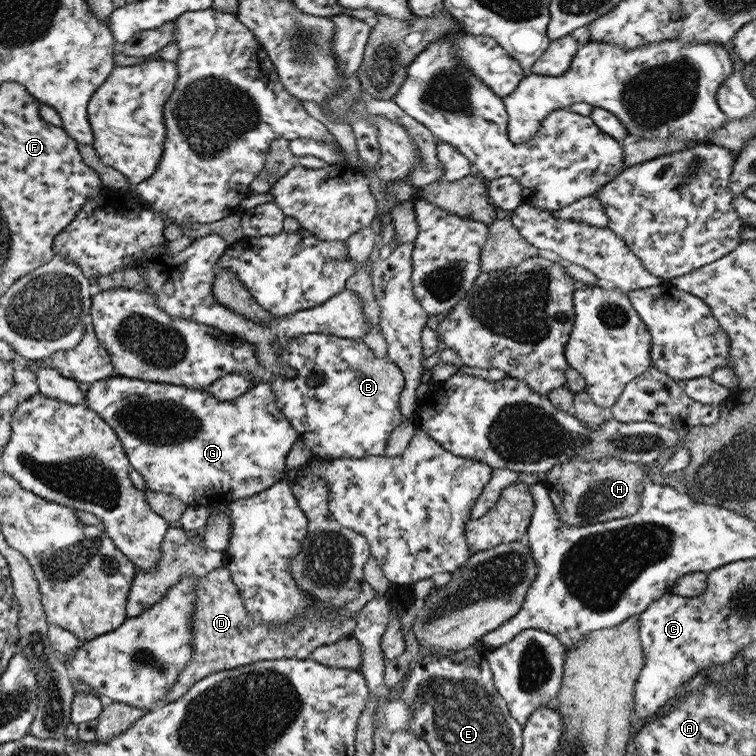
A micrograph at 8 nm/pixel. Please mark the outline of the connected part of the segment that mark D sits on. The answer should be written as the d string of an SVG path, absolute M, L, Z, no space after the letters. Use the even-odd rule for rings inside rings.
M218 567L204 576L198 577L196 583L196 603L191 615L191 636L193 652L189 664L180 671L178 679L168 690L165 703L179 700L198 680L222 670L247 666L264 660L299 659L305 660L316 648L331 645L342 638L353 638L357 626L354 615L350 613L332 613L325 620L321 618L320 609L314 613L308 609L303 620L293 622L293 626L265 626L255 622L246 611L246 605L240 597L238 585L232 581L230 569Z

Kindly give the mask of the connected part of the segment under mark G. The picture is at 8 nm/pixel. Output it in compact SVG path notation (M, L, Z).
M114 376L92 383L85 396L87 405L91 409L94 409L94 412L114 429L114 432L118 435L120 441L122 441L128 462L134 467L134 470L138 470L142 474L146 490L169 494L178 498L178 500L182 500L187 505L228 506L234 500L254 496L254 494L270 488L273 484L284 479L287 454L290 452L292 444L299 438L296 429L279 412L278 406L276 406L276 394L274 394L268 378L256 384L256 386L251 386L248 391L242 394L242 396L238 396L236 400L226 400L226 402L220 402L220 400L214 398L207 390L190 390L190 388L184 386L126 378L124 376Z

